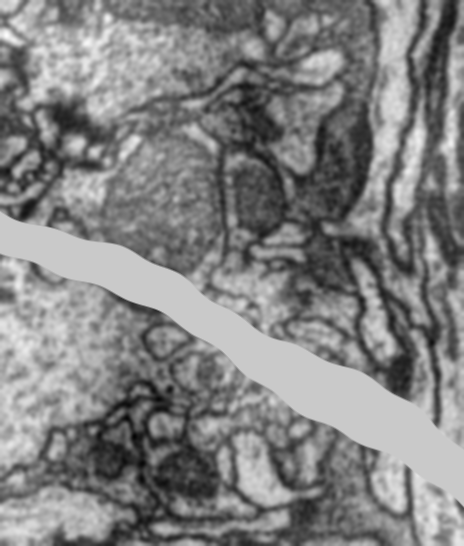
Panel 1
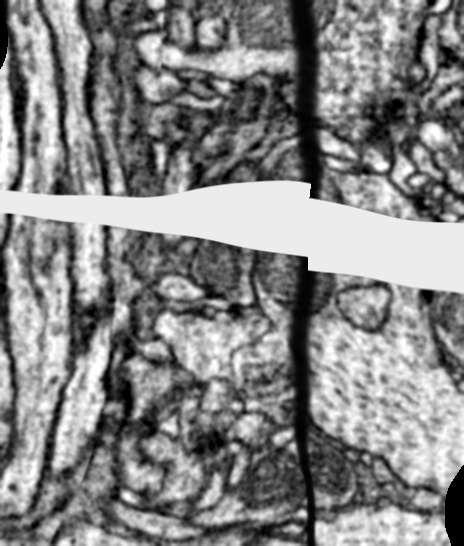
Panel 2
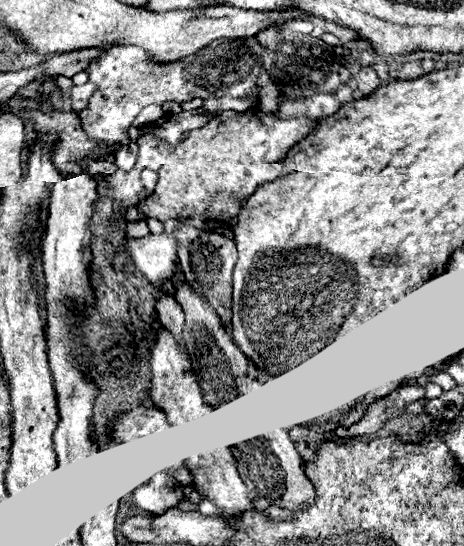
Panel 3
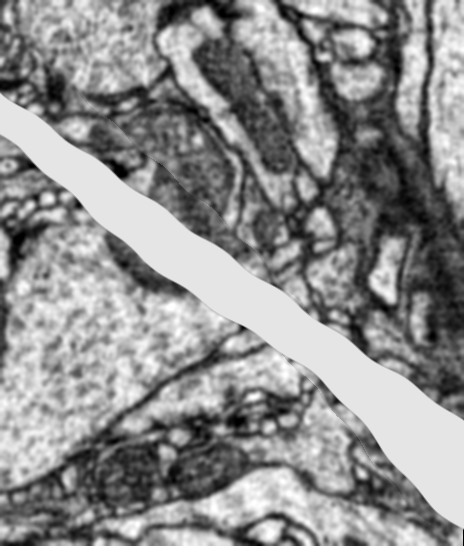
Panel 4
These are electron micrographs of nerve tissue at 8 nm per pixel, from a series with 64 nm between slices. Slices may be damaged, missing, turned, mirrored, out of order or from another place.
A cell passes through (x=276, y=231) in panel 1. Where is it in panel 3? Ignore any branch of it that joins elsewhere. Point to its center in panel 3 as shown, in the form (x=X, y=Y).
(x=152, y=257)

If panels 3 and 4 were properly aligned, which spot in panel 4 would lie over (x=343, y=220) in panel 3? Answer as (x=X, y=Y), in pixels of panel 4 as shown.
(x=132, y=322)

